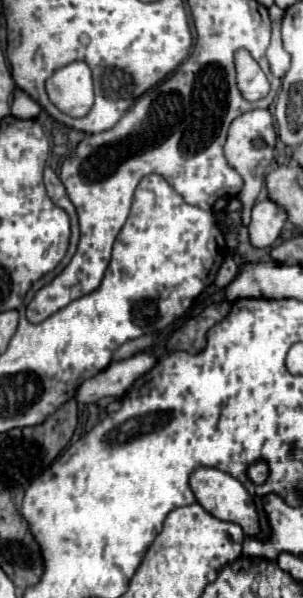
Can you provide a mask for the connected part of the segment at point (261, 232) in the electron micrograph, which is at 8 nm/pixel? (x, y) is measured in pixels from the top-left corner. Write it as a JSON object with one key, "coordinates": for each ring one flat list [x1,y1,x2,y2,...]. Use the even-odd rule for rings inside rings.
{"coordinates":[[270,199,258,201,252,209,252,221,248,225,252,247,256,249,270,247,278,239,284,221,286,213,274,201]]}

